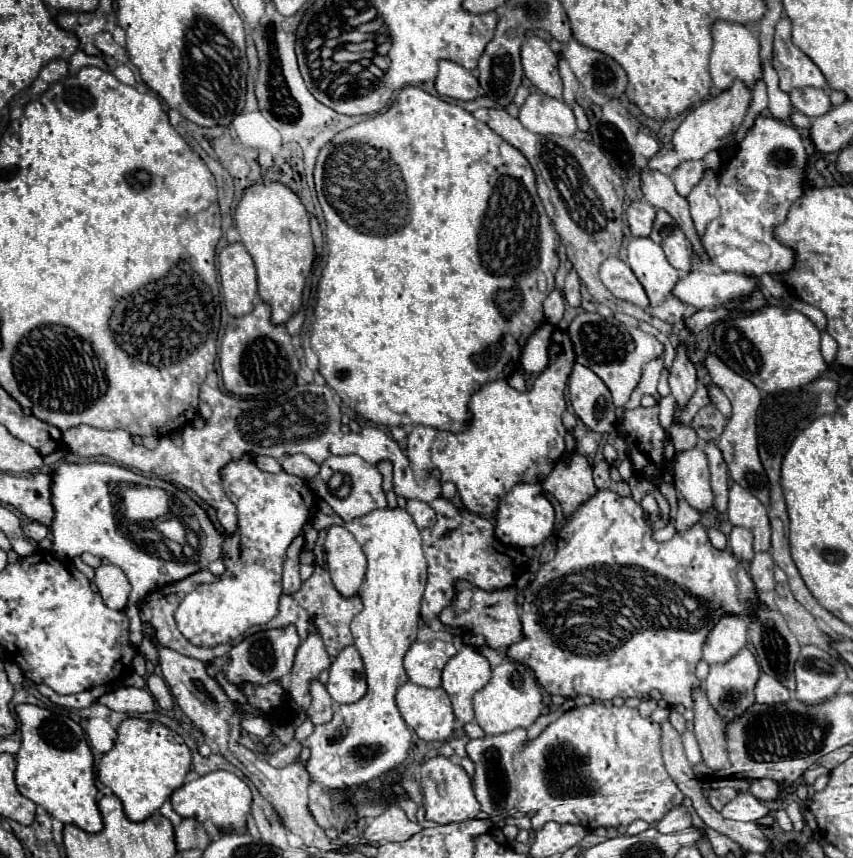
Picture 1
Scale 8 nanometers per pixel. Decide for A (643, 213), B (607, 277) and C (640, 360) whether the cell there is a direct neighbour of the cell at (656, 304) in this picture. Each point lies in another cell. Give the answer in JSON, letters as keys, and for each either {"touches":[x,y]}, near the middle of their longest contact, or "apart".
{"A":{"touches":[639,236]},"B":{"touches":[633,272]},"C":"apart"}

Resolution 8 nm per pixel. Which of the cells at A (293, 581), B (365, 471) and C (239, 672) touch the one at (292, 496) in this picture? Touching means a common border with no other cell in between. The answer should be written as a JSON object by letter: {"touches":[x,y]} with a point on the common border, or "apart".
{"A":{"touches":[284,560]},"B":{"touches":[311,489]},"C":{"touches":[239,637]}}

